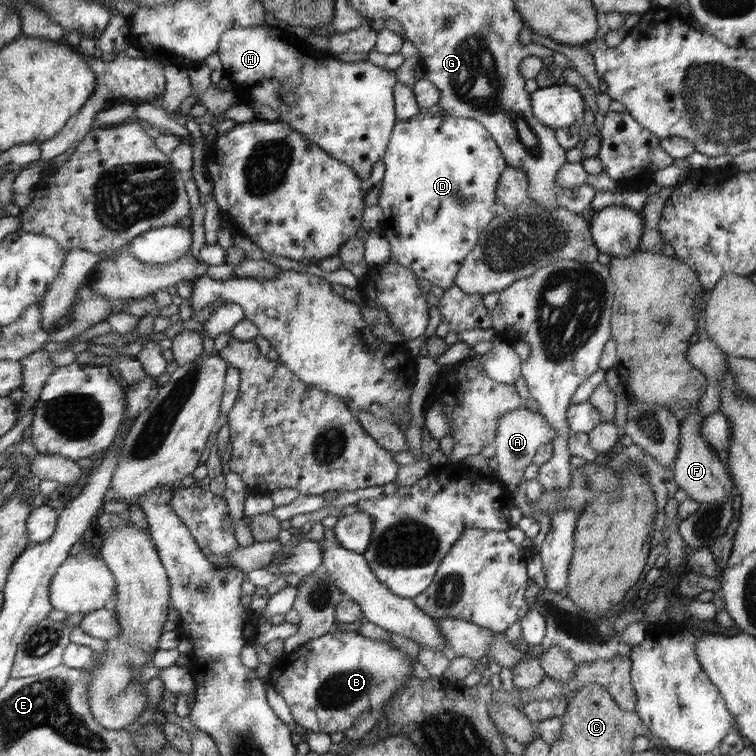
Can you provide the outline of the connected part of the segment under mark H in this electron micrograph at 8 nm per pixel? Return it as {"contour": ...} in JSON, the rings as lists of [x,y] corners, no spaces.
{"contour":[[[236,26],[224,31],[217,50],[223,78],[228,78],[240,101],[250,106],[268,106],[278,112],[278,120],[326,150],[332,157],[350,165],[360,177],[369,180],[372,168],[381,163],[398,122],[395,111],[397,72],[372,61],[343,62],[326,51],[315,49],[306,40],[283,27]]]}

